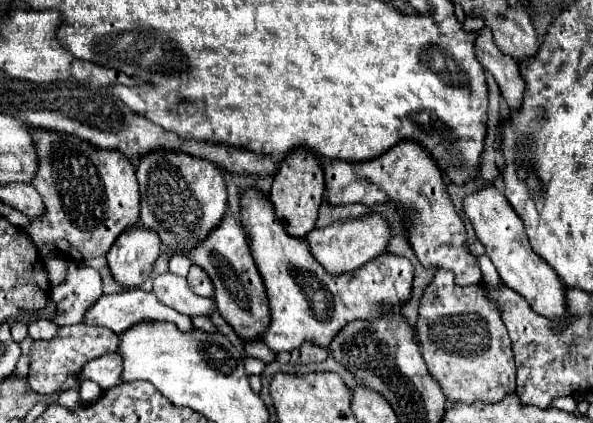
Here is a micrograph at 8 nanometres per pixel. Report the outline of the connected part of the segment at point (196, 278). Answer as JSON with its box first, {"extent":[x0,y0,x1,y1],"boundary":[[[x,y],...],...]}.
{"extent":[188,265,214,297],"boundary":[[[192,265],[190,267],[190,273],[188,273],[188,285],[190,285],[190,289],[196,293],[196,295],[200,295],[200,297],[214,297],[214,287],[212,287],[212,281],[210,281],[210,277],[198,267],[198,265]]]}

